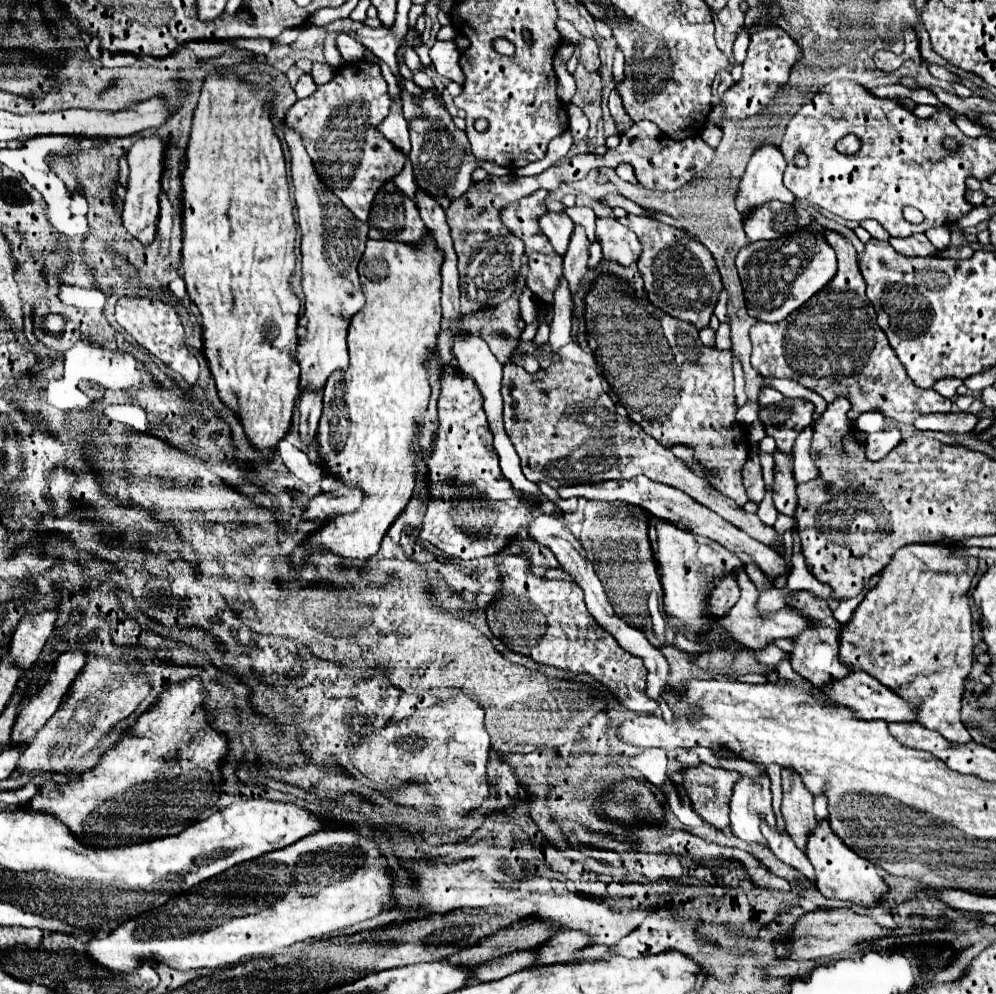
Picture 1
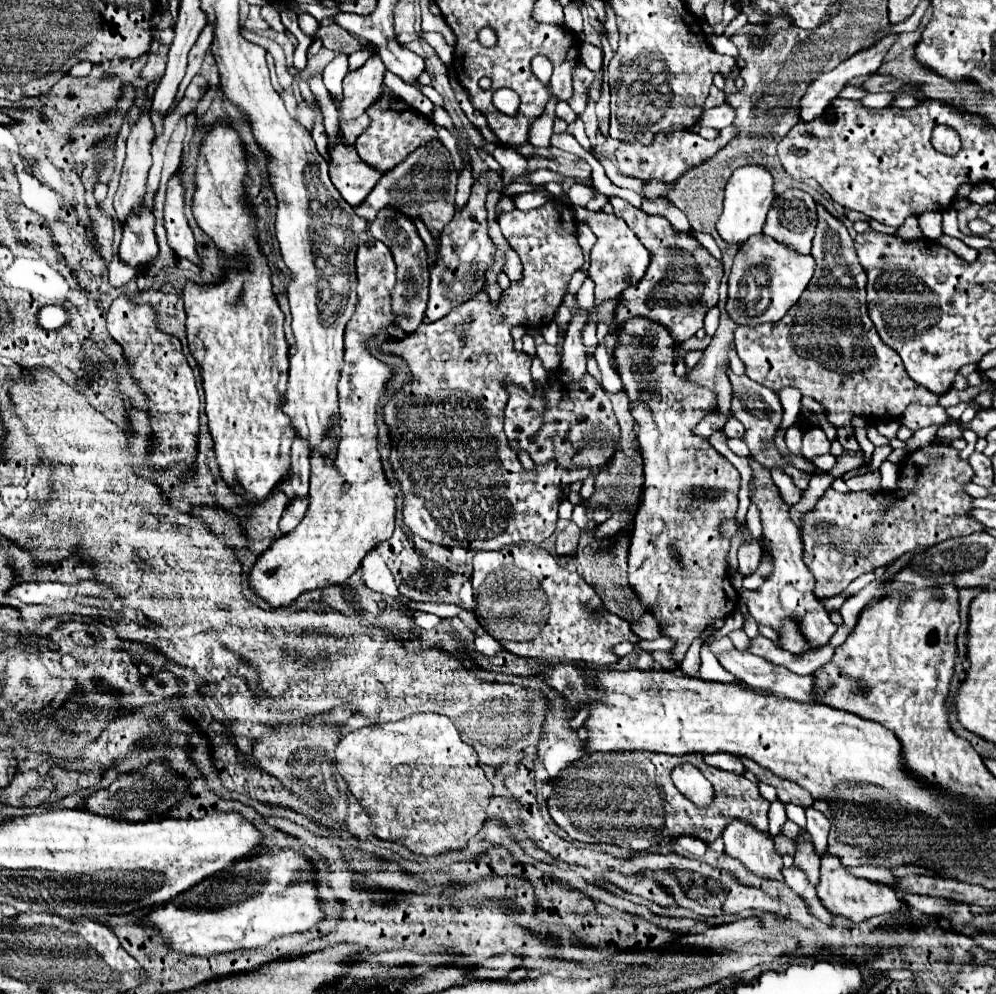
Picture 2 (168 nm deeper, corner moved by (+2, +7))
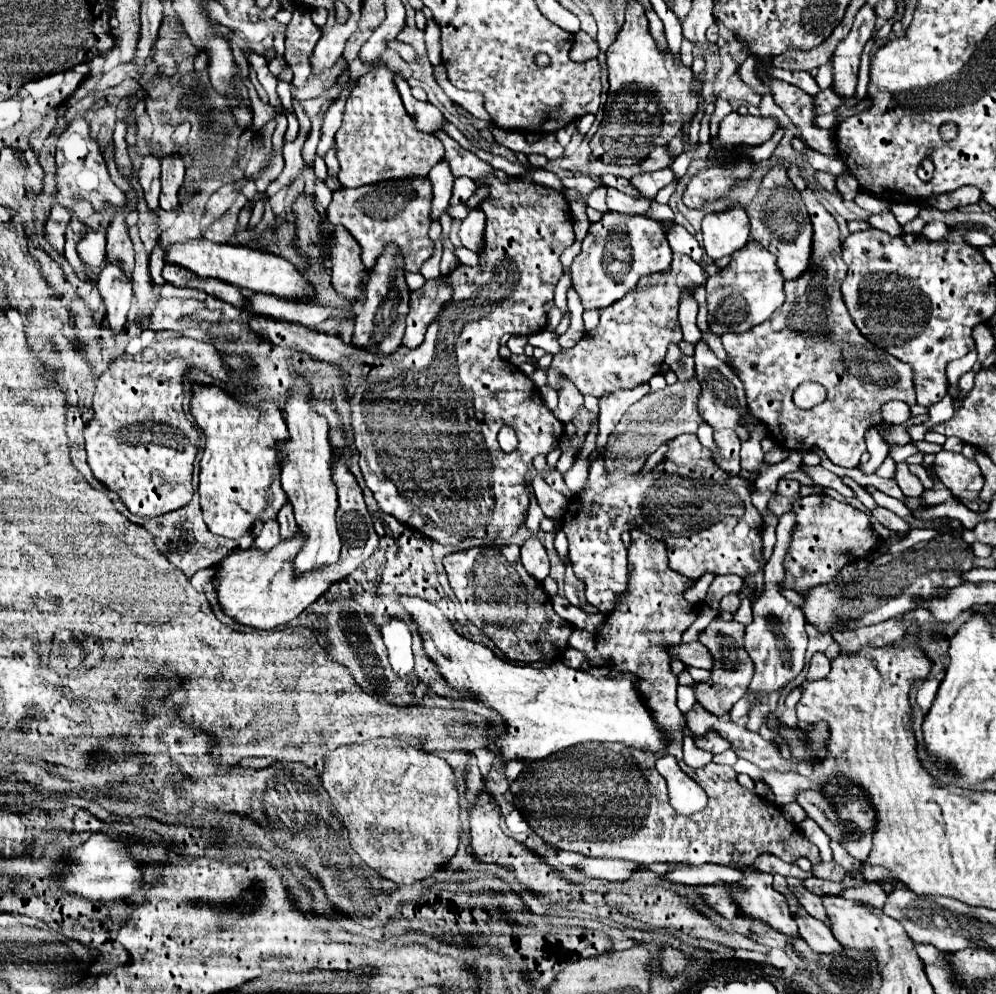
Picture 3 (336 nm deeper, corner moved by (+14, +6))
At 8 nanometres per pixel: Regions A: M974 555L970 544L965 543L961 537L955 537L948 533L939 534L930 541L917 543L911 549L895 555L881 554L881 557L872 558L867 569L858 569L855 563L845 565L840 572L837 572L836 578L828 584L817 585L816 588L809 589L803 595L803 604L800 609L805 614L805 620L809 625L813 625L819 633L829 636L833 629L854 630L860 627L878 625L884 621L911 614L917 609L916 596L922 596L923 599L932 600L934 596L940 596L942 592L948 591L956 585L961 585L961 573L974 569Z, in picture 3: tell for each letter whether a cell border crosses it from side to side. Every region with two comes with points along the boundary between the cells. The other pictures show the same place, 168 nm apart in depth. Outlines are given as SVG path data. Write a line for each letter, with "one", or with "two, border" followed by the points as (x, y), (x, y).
A: one

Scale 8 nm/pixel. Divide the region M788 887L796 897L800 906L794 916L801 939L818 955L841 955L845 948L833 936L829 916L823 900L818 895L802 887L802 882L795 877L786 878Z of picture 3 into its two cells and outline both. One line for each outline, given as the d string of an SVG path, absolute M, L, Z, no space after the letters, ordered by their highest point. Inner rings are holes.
M789 877L786 879L789 889L800 903L800 906L806 909L806 913L817 920L823 921L825 925L831 926L822 898L804 889L798 878Z
M799 906L794 921L798 925L800 938L812 949L812 952L835 957L841 955L839 951L845 951L845 948L833 936L832 928L825 925L823 921L808 915L803 906Z

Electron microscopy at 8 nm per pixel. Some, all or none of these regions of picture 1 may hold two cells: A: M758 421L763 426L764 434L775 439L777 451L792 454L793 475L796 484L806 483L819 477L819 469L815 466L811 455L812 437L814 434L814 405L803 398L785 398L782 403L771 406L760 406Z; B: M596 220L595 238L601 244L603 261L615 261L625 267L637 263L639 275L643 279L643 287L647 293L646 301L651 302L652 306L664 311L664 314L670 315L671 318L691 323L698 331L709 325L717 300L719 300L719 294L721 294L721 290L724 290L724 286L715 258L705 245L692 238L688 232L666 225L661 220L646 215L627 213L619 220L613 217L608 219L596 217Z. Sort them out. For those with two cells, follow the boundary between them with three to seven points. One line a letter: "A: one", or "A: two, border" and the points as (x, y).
A: two, border (813, 423), (811, 422), (794, 439), (791, 452)
B: two, border (618, 220), (633, 233), (640, 244), (641, 253), (637, 263)

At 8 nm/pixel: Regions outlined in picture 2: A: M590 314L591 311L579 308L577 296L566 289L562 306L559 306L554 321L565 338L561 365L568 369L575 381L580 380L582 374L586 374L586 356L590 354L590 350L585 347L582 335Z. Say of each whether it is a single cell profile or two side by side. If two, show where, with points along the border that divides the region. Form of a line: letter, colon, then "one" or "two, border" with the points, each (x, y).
A: two, border (562, 305), (570, 311), (571, 315), (565, 334)

